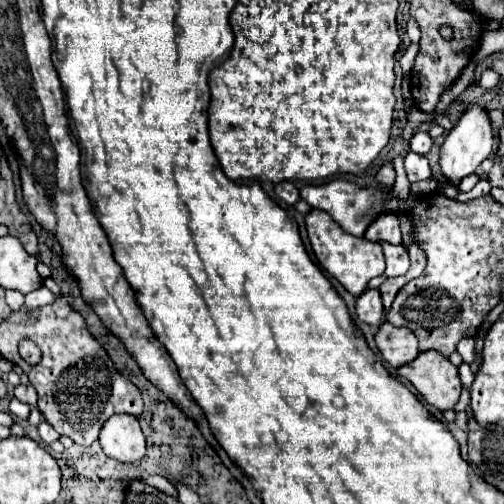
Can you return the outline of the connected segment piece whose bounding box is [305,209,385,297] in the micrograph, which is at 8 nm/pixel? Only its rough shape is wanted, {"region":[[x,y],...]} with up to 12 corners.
{"region":[[327,213],[305,215],[319,263],[351,293],[383,275],[379,243]]}

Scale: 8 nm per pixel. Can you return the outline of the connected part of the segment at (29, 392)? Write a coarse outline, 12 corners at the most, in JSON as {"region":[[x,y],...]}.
{"region":[[17,385],[15,397],[29,407],[37,405],[33,385]]}

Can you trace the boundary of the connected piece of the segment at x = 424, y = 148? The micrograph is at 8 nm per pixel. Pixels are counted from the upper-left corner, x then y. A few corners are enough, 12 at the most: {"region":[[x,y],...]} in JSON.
{"region":[[423,129],[413,135],[411,151],[429,153],[433,139]]}

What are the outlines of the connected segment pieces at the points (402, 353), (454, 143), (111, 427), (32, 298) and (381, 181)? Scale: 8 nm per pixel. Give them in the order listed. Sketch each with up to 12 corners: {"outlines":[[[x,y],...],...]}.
{"outlines":[[[383,323],[375,343],[395,369],[419,355],[407,327]],[[471,105],[445,137],[439,169],[457,185],[491,157],[485,107]],[[119,413],[99,435],[103,451],[123,463],[145,455],[137,417]],[[45,287],[25,295],[27,307],[41,307],[61,299]],[[385,163],[375,173],[375,183],[389,189],[395,183],[393,163]]]}

